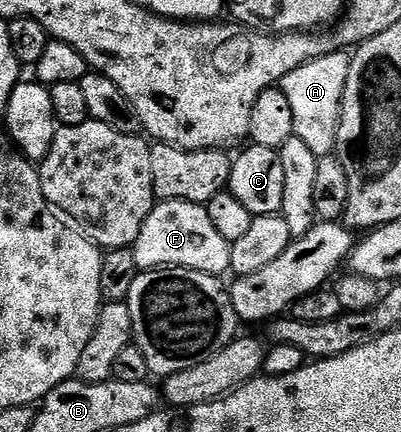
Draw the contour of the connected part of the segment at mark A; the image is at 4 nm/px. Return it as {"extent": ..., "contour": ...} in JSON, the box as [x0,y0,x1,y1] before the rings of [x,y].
{"extent":[280,50,350,156],"contour":[[[338,50],[315,58],[282,78],[280,87],[287,94],[287,102],[291,105],[291,114],[295,114],[294,136],[303,138],[311,154],[316,156],[334,155],[337,147],[337,131],[341,117],[341,99],[347,86],[350,53]]]}

